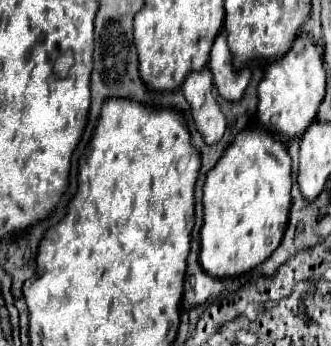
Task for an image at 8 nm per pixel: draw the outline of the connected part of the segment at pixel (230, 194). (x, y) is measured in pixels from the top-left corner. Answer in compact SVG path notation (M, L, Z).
M264 128L240 132L204 184L200 264L212 278L234 278L262 264L284 236L290 212L290 154Z

